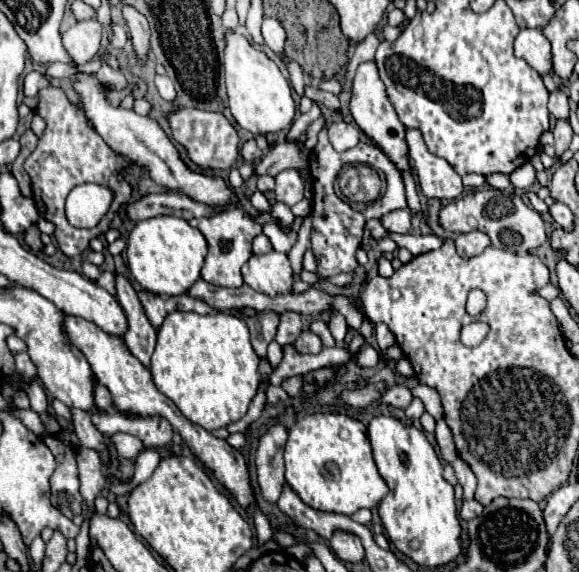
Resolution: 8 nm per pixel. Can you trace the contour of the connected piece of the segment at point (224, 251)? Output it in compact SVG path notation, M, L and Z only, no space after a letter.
M228 208L210 218L190 220L190 226L198 228L208 242L208 256L202 268L202 278L226 288L238 288L244 282L240 268L252 256L252 238L262 234L262 226L254 222L254 218L244 208Z

